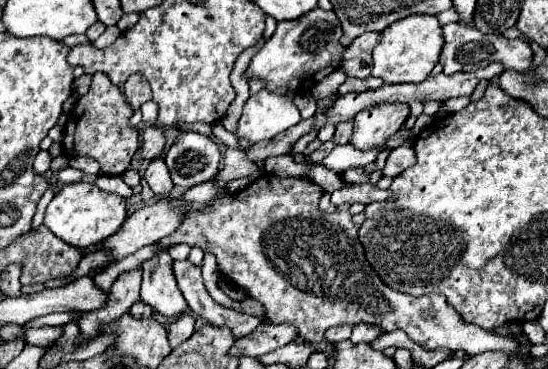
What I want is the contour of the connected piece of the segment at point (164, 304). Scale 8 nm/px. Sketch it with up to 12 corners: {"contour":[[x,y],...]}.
{"contour":[[170,254],[144,264],[140,300],[166,318],[180,318],[188,302],[172,274]]}

